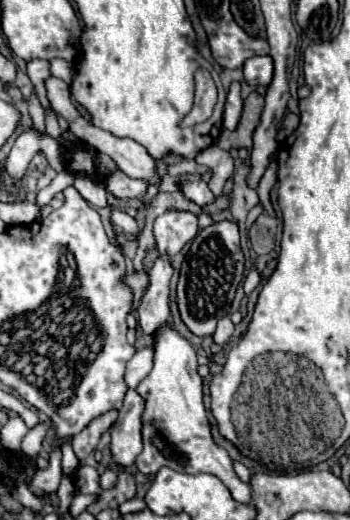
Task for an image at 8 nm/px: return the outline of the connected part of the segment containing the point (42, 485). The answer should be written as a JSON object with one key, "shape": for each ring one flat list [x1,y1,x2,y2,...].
{"shape":[[54,449,54,453,50,455,50,465,48,469,38,469,32,477,32,483,30,483,30,489,34,495,42,497,46,493,54,493,60,485,60,477,62,477,62,467,60,467,60,451]]}

